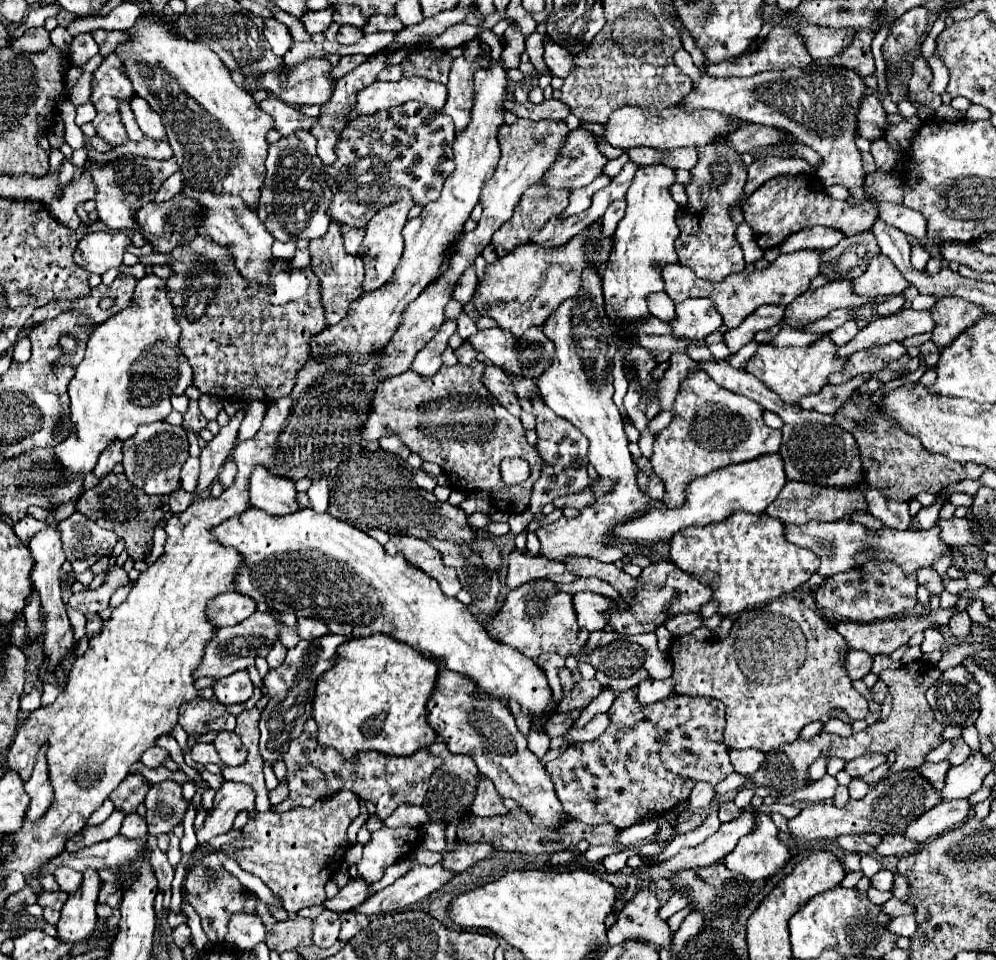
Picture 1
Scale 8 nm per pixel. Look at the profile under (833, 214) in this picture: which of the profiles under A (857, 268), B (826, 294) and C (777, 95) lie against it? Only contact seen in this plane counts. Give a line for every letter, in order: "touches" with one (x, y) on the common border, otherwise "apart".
A: touches (857, 234)
B: apart
C: touches (820, 180)

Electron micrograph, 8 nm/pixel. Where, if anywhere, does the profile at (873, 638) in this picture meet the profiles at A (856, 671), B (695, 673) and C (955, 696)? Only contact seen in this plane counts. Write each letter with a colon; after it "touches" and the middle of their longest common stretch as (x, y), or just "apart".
A: touches (862, 650)
B: touches (842, 636)
C: apart

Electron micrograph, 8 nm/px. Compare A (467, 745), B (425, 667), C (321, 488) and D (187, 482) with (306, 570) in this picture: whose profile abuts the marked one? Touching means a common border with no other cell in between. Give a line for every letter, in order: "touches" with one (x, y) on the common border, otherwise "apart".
A: touches (472, 680)
B: touches (395, 639)
C: touches (317, 511)
D: apart

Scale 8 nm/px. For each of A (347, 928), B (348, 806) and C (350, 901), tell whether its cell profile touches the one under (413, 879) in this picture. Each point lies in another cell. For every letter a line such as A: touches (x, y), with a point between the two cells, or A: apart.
A: touches (361, 913)
B: apart
C: touches (360, 903)

